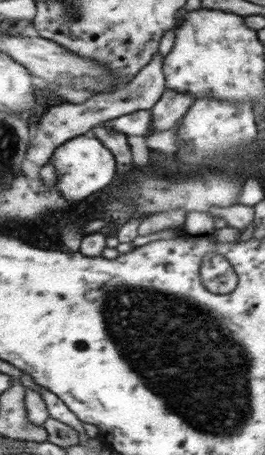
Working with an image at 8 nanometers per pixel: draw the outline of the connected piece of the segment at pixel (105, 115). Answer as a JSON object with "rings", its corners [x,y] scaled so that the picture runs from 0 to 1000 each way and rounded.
{"rings":[[[596,114],[483,185],[457,193],[392,204],[358,204],[306,229],[257,226],[181,237],[158,251],[151,268],[136,273],[136,286],[117,288],[128,297],[106,312],[106,334],[98,334],[94,347],[143,365],[166,365],[181,352],[192,352],[211,325],[234,321],[242,312],[272,308],[272,303],[343,292],[340,281],[347,277],[362,279],[381,270],[400,273],[408,266],[502,251],[513,244],[570,242],[626,196],[615,123]]]}

